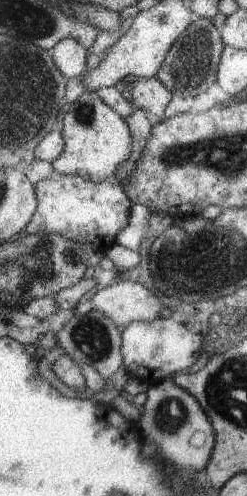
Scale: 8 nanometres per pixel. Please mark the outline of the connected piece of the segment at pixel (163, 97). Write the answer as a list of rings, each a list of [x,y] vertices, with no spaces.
[[[139,77],[131,84],[131,96],[134,108],[143,109],[149,114],[161,117],[167,103],[174,99],[173,95],[153,77]]]

